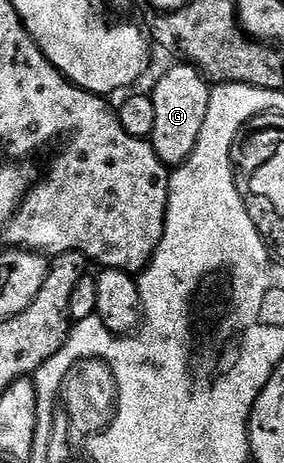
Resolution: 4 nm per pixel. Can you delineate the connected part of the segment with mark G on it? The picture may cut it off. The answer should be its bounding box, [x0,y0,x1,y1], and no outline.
[151,64,212,168]

